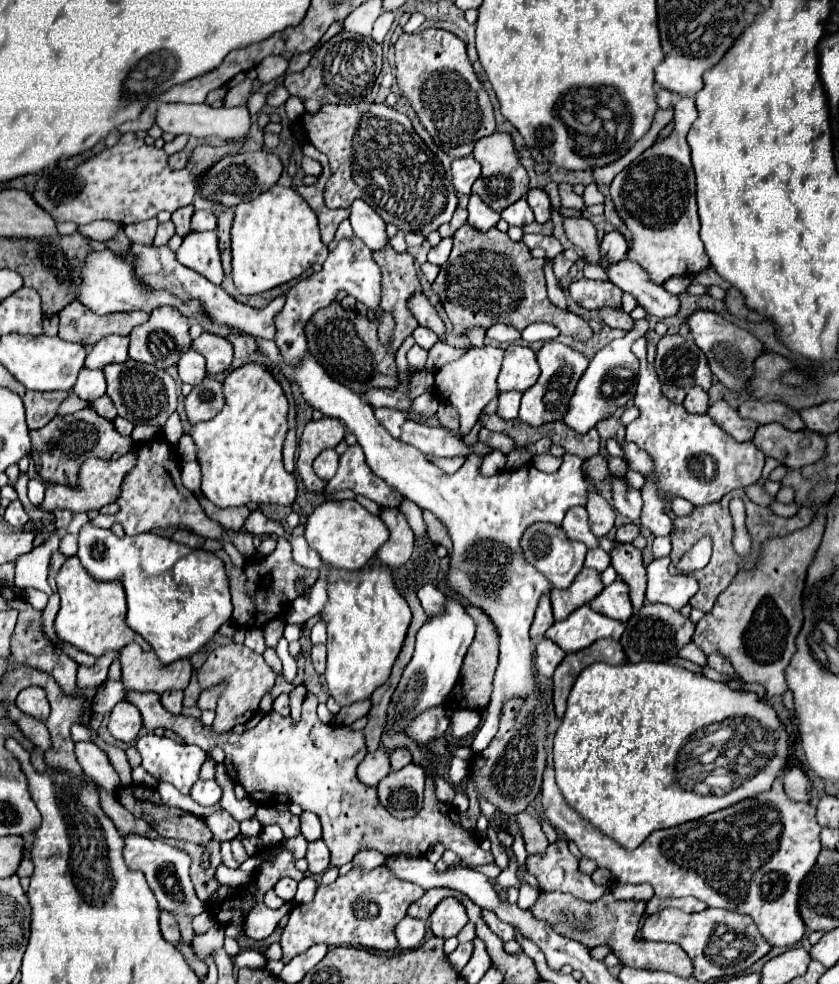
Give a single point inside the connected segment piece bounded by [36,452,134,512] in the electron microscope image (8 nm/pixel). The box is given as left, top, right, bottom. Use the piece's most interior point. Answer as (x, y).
(98, 480)

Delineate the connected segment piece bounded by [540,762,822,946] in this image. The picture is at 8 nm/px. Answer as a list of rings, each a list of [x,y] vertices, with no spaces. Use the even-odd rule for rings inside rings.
[[[548,762],[542,778],[542,814],[562,836],[574,842],[584,858],[596,860],[600,868],[608,868],[616,882],[620,884],[650,884],[654,888],[654,896],[658,898],[682,898],[694,896],[704,900],[712,908],[724,908],[740,914],[752,916],[754,924],[760,928],[760,934],[768,940],[770,946],[794,946],[804,934],[806,926],[798,912],[800,884],[804,876],[808,876],[810,868],[816,864],[816,858],[822,850],[818,834],[820,826],[816,822],[816,808],[810,804],[798,804],[786,798],[782,788],[782,780],[778,778],[770,792],[758,794],[756,798],[744,800],[736,806],[714,812],[706,818],[692,820],[668,830],[652,832],[636,850],[626,850],[608,836],[604,836],[590,822],[580,818],[568,804],[564,802],[558,786],[554,784],[554,766]]]

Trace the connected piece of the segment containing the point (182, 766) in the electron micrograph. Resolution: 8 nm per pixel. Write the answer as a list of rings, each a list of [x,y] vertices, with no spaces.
[[[144,734],[136,740],[136,748],[142,756],[142,766],[146,772],[150,772],[158,782],[170,782],[174,784],[182,794],[188,794],[192,784],[198,780],[198,770],[206,760],[206,752],[198,746],[190,744],[178,744],[166,736],[158,738],[156,734]]]

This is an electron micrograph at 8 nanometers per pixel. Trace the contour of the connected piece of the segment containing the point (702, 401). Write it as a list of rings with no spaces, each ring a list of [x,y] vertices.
[[[692,388],[684,398],[684,408],[692,414],[704,414],[708,410],[708,394],[702,388]]]

